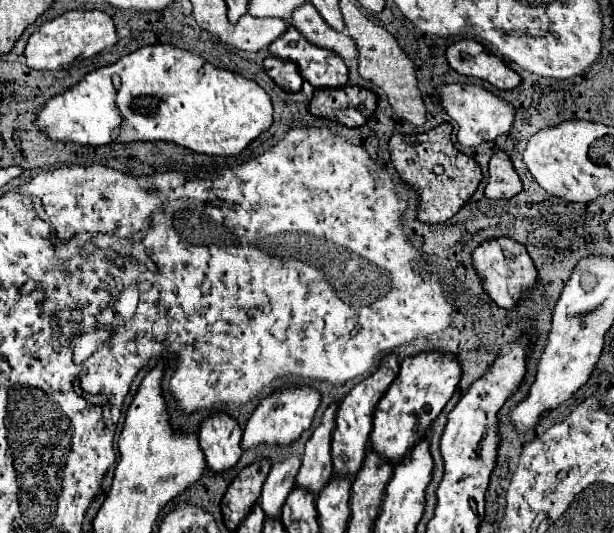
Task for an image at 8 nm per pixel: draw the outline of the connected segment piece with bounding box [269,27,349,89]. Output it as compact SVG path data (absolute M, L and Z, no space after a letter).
M289 27L279 39L275 39L269 45L269 51L279 59L293 61L299 67L301 77L315 89L343 87L349 81L349 69L337 53L311 45L293 27Z

